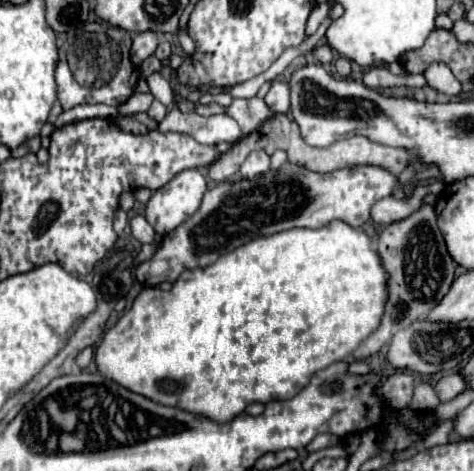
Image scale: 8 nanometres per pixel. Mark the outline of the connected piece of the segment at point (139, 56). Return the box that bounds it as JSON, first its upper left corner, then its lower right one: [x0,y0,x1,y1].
[132,30,158,64]

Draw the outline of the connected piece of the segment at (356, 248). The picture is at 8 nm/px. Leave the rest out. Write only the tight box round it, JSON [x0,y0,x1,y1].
[96,220,388,422]

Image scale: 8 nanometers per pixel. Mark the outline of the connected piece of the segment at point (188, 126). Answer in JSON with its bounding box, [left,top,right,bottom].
[158,106,242,144]

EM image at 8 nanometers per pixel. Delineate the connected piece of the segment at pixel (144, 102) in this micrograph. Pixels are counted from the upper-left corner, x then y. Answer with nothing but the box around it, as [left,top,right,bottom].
[118,92,154,116]

